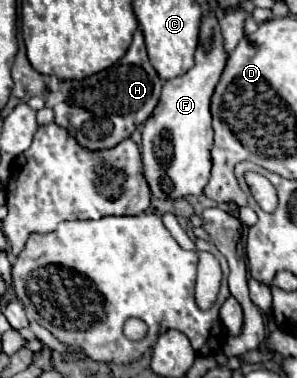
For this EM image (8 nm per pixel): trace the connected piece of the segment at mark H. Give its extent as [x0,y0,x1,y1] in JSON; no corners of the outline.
[45,29,161,151]

